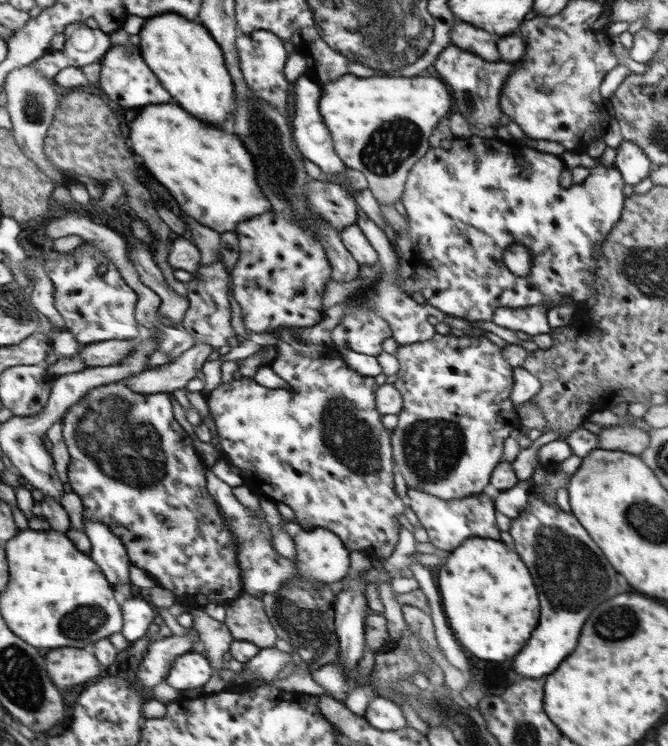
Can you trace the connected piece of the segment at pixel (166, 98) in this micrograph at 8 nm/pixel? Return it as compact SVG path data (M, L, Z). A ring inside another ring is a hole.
M129 41L124 45L113 46L102 61L100 87L110 99L119 105L138 110L138 106L149 104L166 104L172 100L169 89L161 83L160 78L148 65L140 46Z

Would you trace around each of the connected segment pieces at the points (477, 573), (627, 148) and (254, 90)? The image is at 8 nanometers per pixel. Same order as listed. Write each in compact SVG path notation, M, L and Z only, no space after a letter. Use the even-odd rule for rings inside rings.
M465 539L438 569L438 590L458 642L476 658L504 662L516 656L540 620L538 592L530 572L501 540Z
M623 140L615 152L616 167L625 176L626 184L640 184L649 178L652 162L637 144Z
M254 31L238 34L235 45L239 54L239 67L251 94L285 113L286 104L288 104L286 100L290 94L290 83L284 74L289 55L284 49L283 39L270 31Z

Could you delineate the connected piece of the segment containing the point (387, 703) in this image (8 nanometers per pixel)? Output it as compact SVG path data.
M382 697L371 699L364 717L374 728L398 730L408 726L407 718L402 709L394 701Z

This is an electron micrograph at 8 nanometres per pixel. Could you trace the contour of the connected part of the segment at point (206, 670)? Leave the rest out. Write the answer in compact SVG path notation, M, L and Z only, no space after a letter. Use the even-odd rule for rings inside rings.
M191 650L177 656L164 681L180 692L200 690L200 686L204 687L210 680L212 668L213 666L208 664L208 660L202 654L196 654L196 650Z

